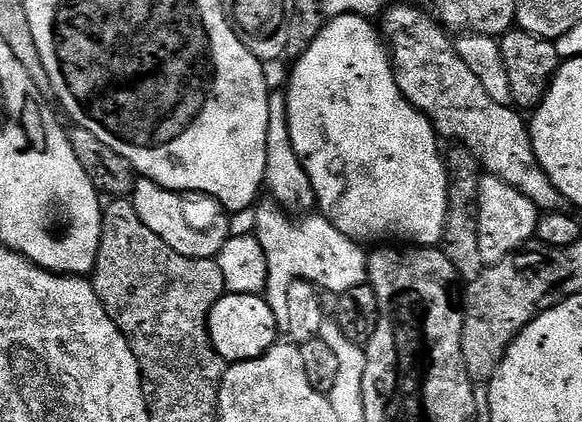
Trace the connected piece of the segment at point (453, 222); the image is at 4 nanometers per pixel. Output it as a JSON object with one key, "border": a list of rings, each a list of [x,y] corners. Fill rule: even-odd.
{"border":[[[460,146],[444,153],[445,169],[449,175],[449,205],[447,206],[447,222],[443,250],[447,258],[451,258],[451,266],[455,266],[458,277],[468,282],[479,278],[487,267],[482,252],[479,251],[479,230],[477,229],[477,207],[479,206],[479,182],[483,175],[480,162],[471,154],[471,150]]]}

